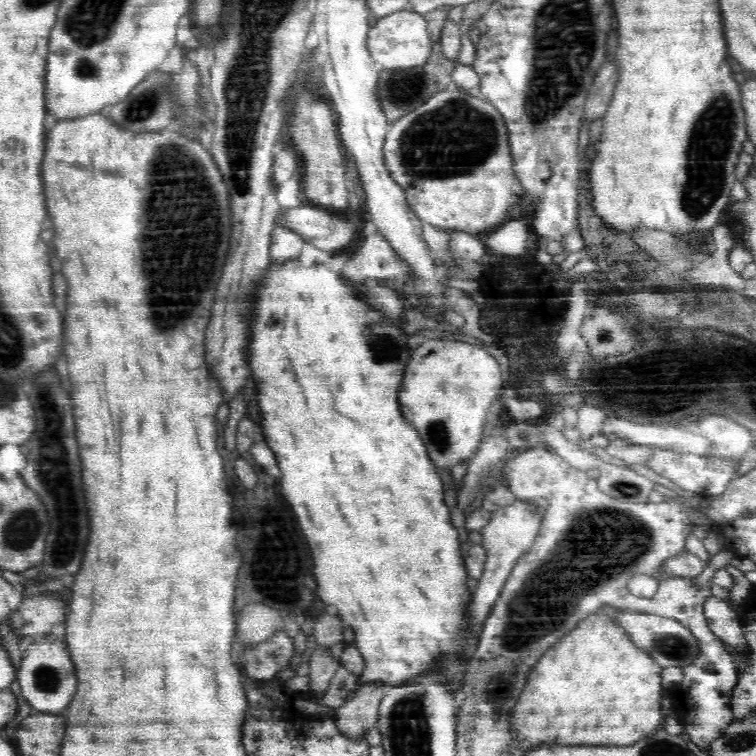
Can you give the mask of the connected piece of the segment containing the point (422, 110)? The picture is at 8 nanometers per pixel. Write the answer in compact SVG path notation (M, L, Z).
M443 89L442 92L436 93L432 98L427 98L424 101L424 106L420 106L418 110L406 114L406 116L400 116L398 122L386 134L386 142L383 141L383 146L383 162L394 182L402 187L407 206L410 206L410 210L414 211L414 215L420 221L438 228L440 232L456 230L457 232L466 232L468 235L486 232L486 230L502 224L508 218L508 210L512 208L512 196L514 196L515 202L518 201L518 197L512 192L512 184L514 184L516 177L513 171L513 158L511 157L508 129L506 128L502 113L486 97L482 100L476 96L471 96L467 90L459 89L456 92L456 90Z

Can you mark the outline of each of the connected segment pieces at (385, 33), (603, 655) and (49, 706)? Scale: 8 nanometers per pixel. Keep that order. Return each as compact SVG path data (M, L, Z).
M399 11L378 19L375 27L370 27L366 34L366 50L374 59L379 70L410 70L424 66L432 54L432 45L423 16L412 11Z
M605 607L596 612L596 614L584 617L570 632L566 633L556 644L553 644L545 652L545 655L538 659L536 666L529 672L529 678L526 681L527 685L521 694L522 700L517 700L518 712L514 712L514 720L511 720L512 728L510 730L511 733L517 732L518 739L524 741L522 745L526 743L539 744L544 741L558 741L561 744L630 745L655 730L659 730L663 724L664 720L660 706L662 693L665 692L660 678L660 672L663 667L645 649L633 643L628 631L618 621L614 621L613 617L609 616L611 611L613 609Z
M50 632L42 639L33 639L23 644L23 657L17 669L17 679L22 694L30 706L46 714L64 714L64 708L70 704L76 692L76 676L74 663L67 654L66 644L58 636Z

